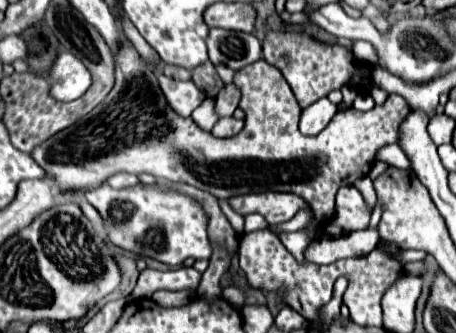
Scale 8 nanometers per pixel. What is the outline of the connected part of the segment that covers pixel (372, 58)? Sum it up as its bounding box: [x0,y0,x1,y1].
[352,40,378,64]

